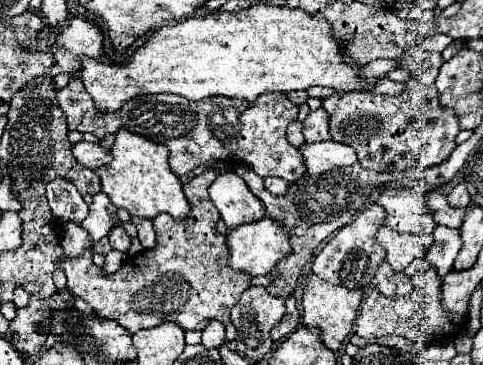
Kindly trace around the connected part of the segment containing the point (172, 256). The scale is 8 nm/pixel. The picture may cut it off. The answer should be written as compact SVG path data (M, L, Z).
M208 169L184 185L184 193L192 201L190 217L174 219L158 215L154 219L158 239L154 249L146 249L142 253L148 261L146 267L138 269L136 263L140 257L134 257L126 261L120 271L104 275L93 262L93 252L87 249L79 257L62 263L67 288L90 303L98 317L114 319L130 333L156 327L166 321L180 325L184 331L202 331L208 321L216 319L226 327L226 341L234 341L236 329L230 323L230 311L240 295L252 285L252 277L242 271L234 271L228 265L230 253L226 247L226 235L216 233L216 221L220 215L208 197L208 187L216 175L216 169Z

